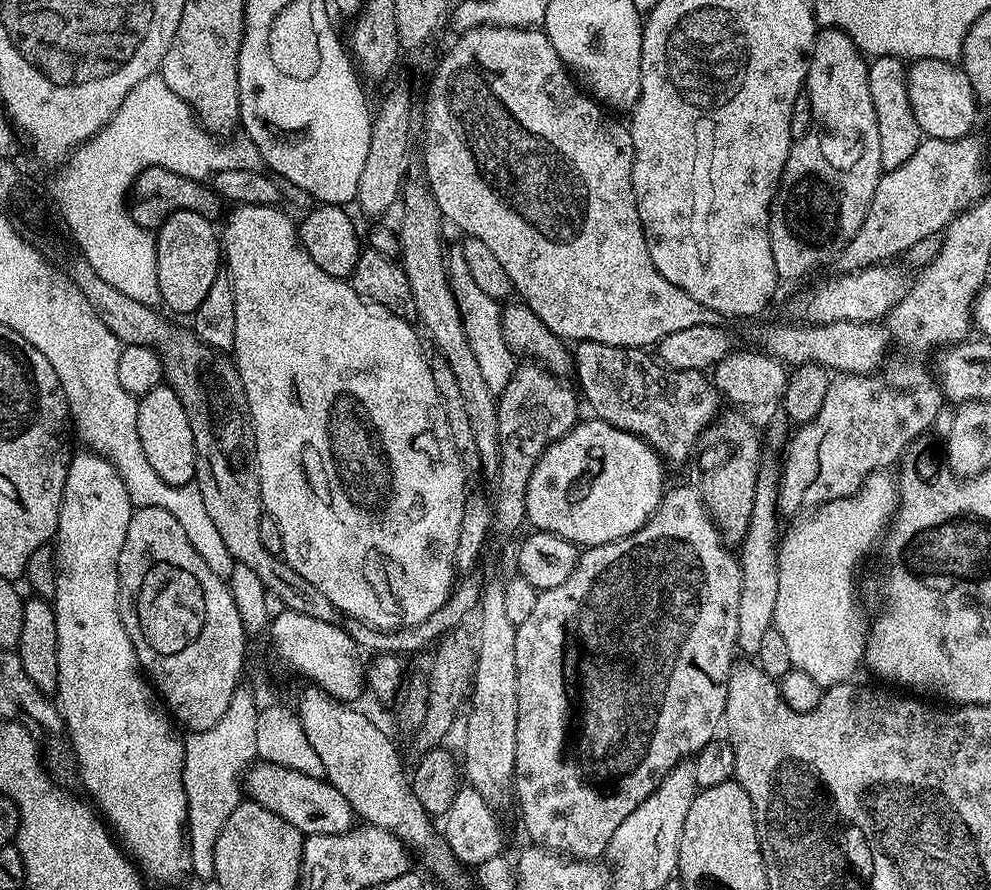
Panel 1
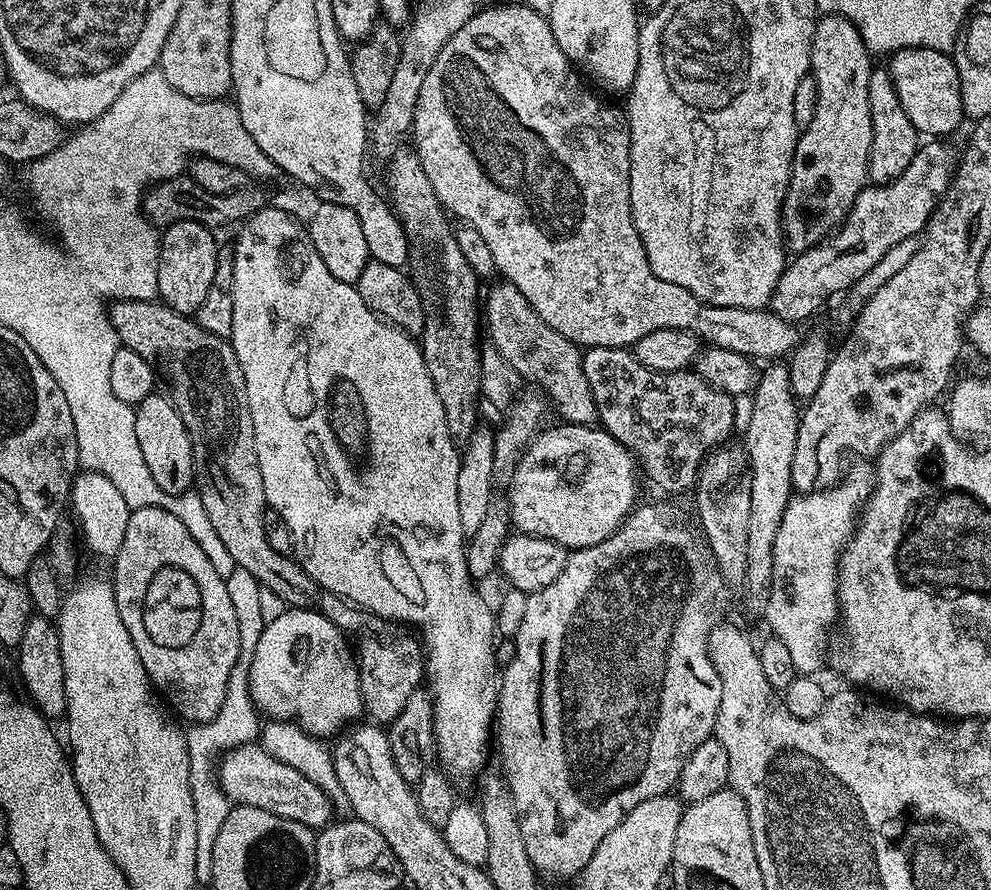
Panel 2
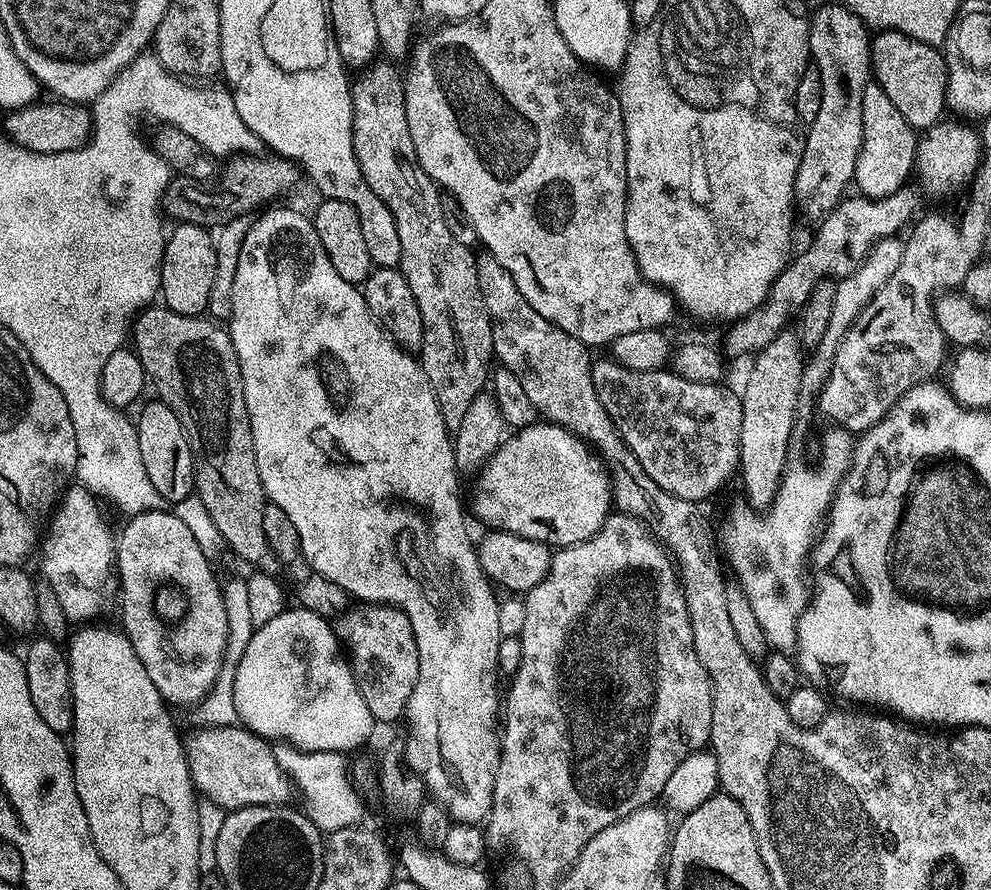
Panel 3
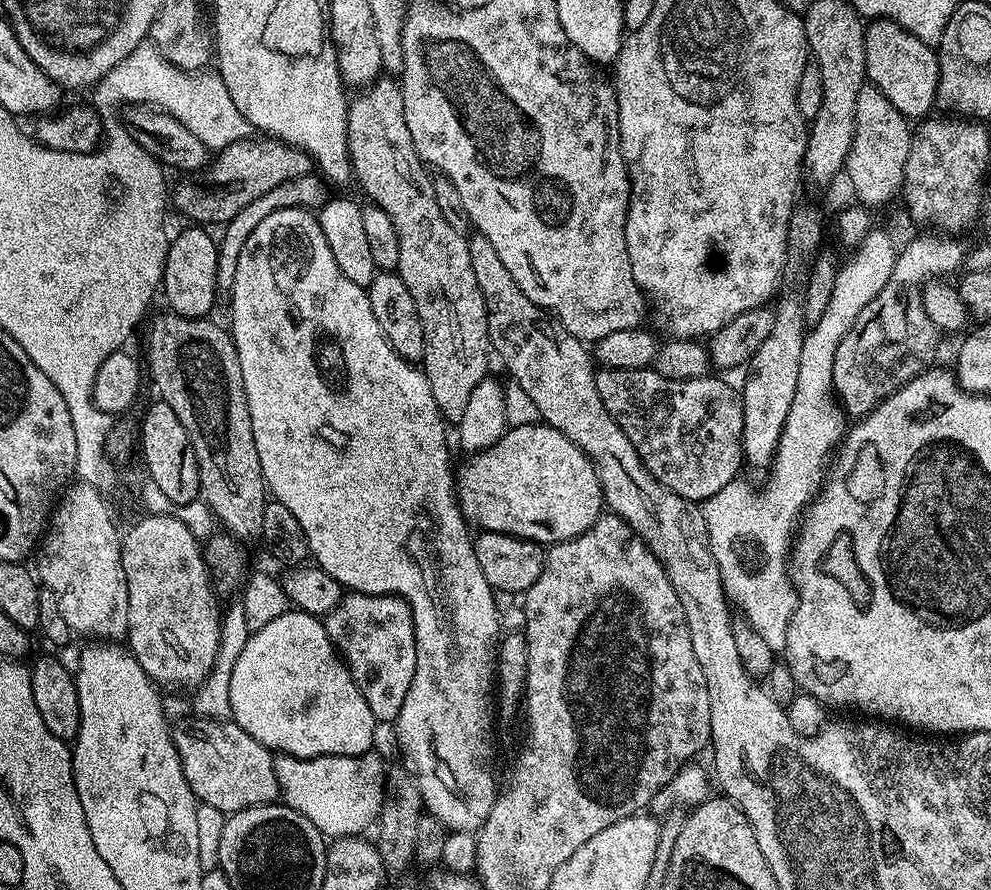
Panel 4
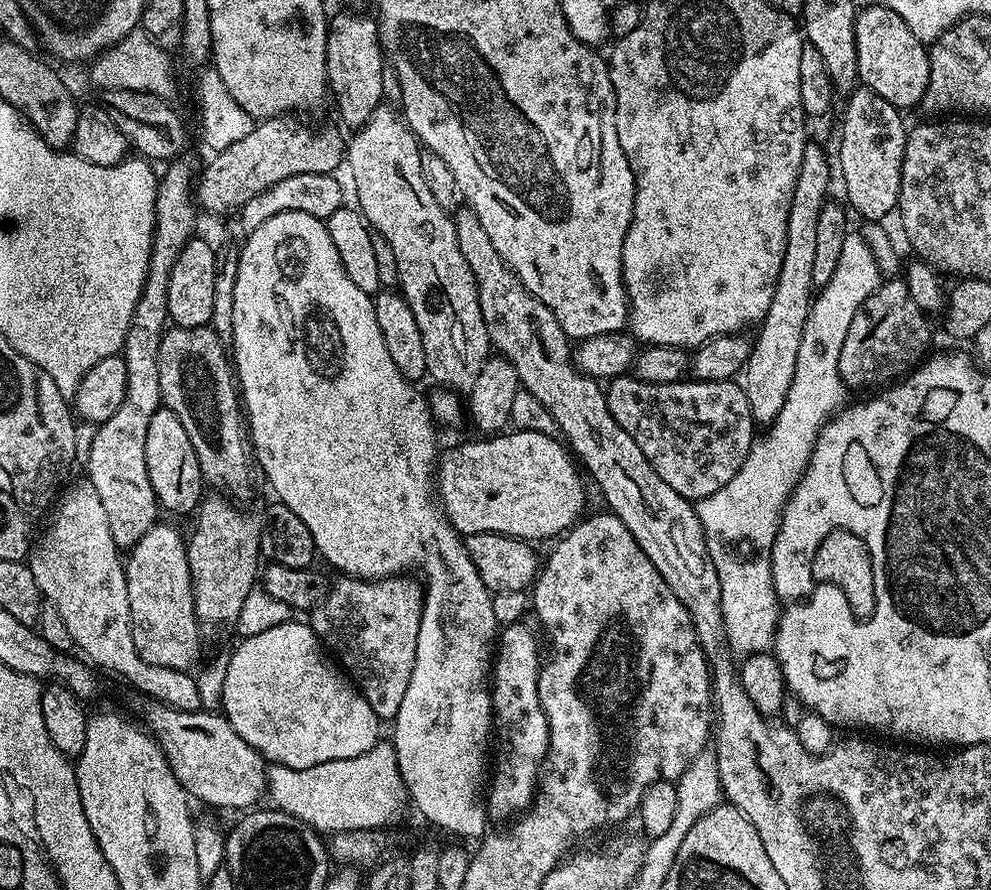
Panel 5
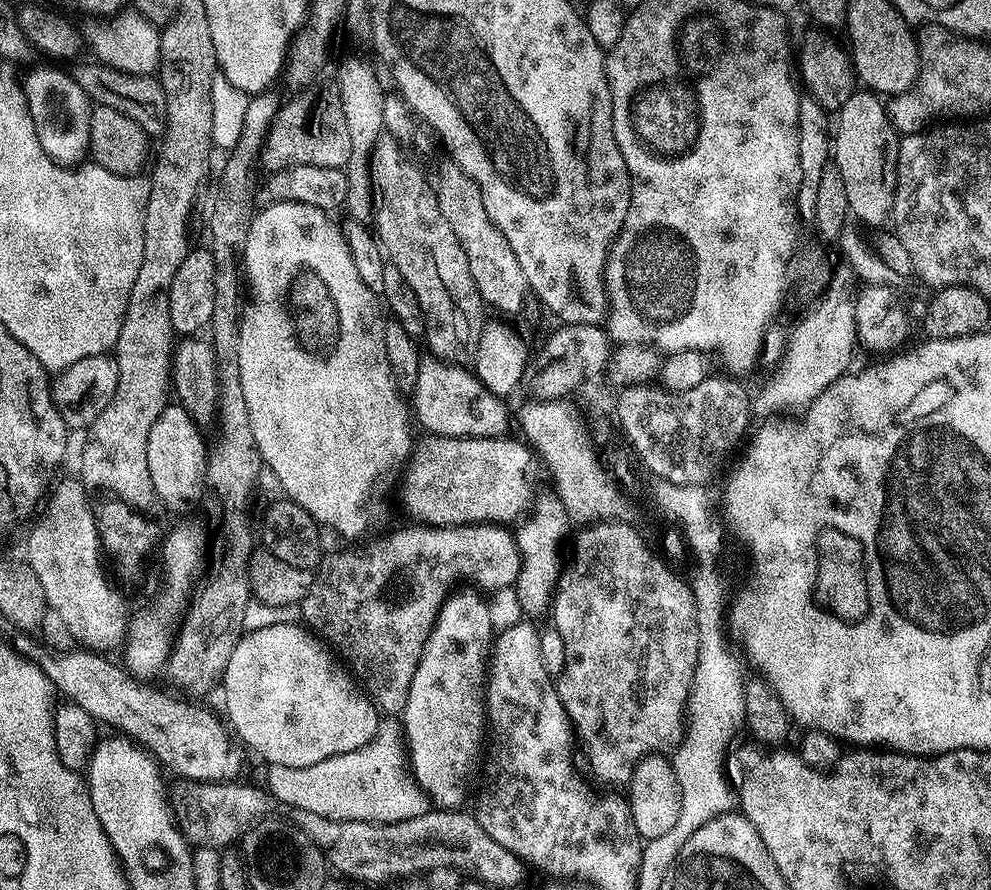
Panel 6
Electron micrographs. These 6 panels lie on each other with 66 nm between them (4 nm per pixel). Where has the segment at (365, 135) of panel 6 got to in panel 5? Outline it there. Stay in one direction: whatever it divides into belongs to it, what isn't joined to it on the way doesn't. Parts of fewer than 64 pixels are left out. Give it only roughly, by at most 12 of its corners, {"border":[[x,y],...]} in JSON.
{"border":[[377,21],[328,26],[328,90],[348,130],[384,100]]}

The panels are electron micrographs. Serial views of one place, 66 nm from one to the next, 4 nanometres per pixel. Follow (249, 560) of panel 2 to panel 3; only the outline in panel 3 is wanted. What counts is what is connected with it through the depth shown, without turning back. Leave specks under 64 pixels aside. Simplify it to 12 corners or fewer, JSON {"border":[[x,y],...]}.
{"border":[[149,306],[130,340],[192,441],[227,551],[270,556],[227,327]]}

